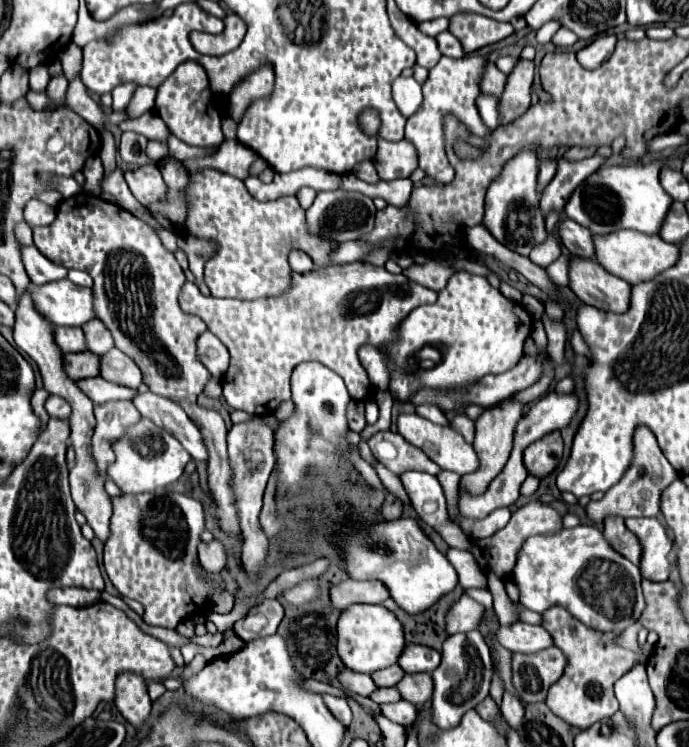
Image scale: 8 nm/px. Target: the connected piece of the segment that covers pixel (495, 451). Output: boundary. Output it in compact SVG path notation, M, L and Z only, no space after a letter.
M504 403L500 407L494 409L486 409L478 419L476 419L476 439L474 439L474 451L480 459L480 467L478 471L474 471L472 475L464 475L460 481L460 491L464 493L472 493L472 495L480 495L486 491L486 487L490 485L490 481L502 471L502 467L508 461L508 455L512 451L512 435L514 435L514 427L520 421L520 417L524 415L524 405L520 403Z

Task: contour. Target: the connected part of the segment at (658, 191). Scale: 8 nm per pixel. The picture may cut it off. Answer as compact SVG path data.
M652 161L622 167L600 167L594 175L580 183L580 187L574 189L568 203L564 205L566 217L574 219L582 227L588 227L594 235L606 235L616 229L636 229L648 235L658 233L672 205L672 197L658 181L658 171L662 165L662 161Z

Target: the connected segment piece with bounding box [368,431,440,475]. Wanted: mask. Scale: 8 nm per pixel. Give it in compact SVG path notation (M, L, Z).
M378 431L368 439L368 445L374 457L396 475L410 471L410 469L426 471L432 475L440 473L440 467L434 461L430 461L422 449L410 445L398 433Z

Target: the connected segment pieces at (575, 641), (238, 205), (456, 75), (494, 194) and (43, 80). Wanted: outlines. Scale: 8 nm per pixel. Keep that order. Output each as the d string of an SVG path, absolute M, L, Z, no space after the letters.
M550 607L544 611L542 627L552 635L554 645L566 655L564 673L546 695L546 705L550 711L578 729L588 729L600 719L612 717L618 711L612 687L616 679L620 679L638 661L638 655L632 649L618 645L616 639L622 635L622 631L592 631L592 627L584 627L584 623L580 623L574 615L568 615L568 611L562 607Z
M214 169L190 175L190 187L186 193L188 193L188 201L190 201L188 219L180 231L192 233L196 237L218 241L218 253L206 263L206 271L204 271L204 281L214 297L260 299L260 297L276 297L276 295L284 293L290 287L288 253L292 249L302 249L320 267L332 265L328 255L330 255L330 249L334 249L338 245L330 243L330 241L322 241L320 237L308 235L304 209L300 207L300 203L294 195L260 203L246 191L246 187L240 179L236 179L232 175L224 175L224 173L214 171Z
M466 55L462 59L452 59L452 57L442 57L438 61L436 67L430 69L430 75L426 79L426 83L422 85L422 105L420 111L416 111L416 115L412 115L408 119L406 125L406 139L410 143L414 143L414 147L418 149L418 159L420 159L420 169L424 169L424 173L434 179L436 183L450 183L454 177L454 169L448 163L446 151L444 151L444 117L448 113L452 113L456 119L460 119L460 123L468 125L470 133L480 137L486 137L490 133L490 129L484 127L478 109L476 109L476 97L480 95L478 83L480 83L480 75L484 69L486 59L478 57L478 55Z
M520 151L516 159L510 159L504 165L504 171L490 183L486 193L486 215L484 225L486 229L508 249L528 255L532 247L544 243L546 227L544 215L540 211L540 193L536 189L536 175L538 175L538 157L534 151Z
M38 65L38 67L30 69L30 89L32 91L44 91L48 81L50 81L50 75L48 75L46 65Z

